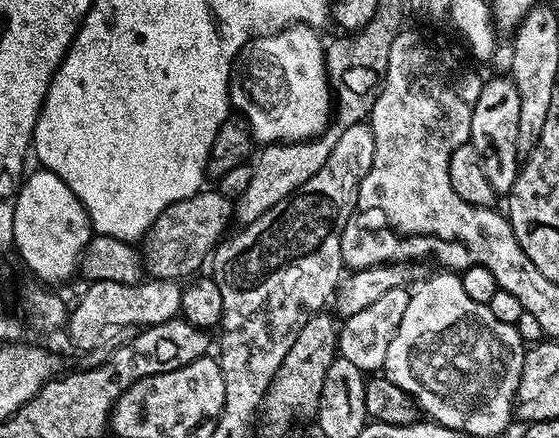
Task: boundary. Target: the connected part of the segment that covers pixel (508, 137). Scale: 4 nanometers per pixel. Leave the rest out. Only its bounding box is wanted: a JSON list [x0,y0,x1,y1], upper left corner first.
[470,76,521,194]

